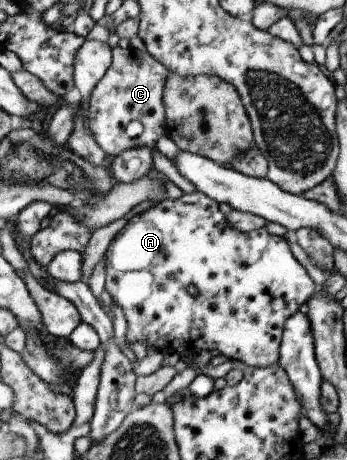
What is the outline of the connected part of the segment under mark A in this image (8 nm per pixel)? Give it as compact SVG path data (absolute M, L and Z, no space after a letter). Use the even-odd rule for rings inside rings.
M196 190L191 194L185 194L178 200L166 199L162 202L154 204L152 208L134 216L128 222L122 232L111 243L110 253L105 257L107 270L107 292L112 296L116 305L119 305L127 320L126 342L128 345L144 344L147 349L156 348L163 353L176 352L181 356L197 356L202 350L218 350L220 354L225 355L228 359L240 360L248 367L252 368L268 368L278 364L281 359L281 342L283 340L283 332L285 324L289 318L292 318L302 306L306 306L308 300L314 296L318 285L310 274L306 272L306 268L294 258L292 250L290 250L290 241L270 234L266 227L258 228L248 233L240 232L237 228L232 228L228 224L228 218L224 212L220 210L220 204L217 200L212 200L210 196ZM190 286L197 288L196 294L192 295L188 292Z

